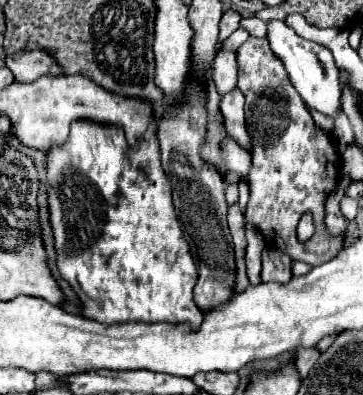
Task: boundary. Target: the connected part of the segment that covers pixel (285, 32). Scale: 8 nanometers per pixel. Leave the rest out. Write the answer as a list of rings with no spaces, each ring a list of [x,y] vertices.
[[[270,20],[266,24],[268,24],[266,38],[270,42],[270,48],[282,60],[282,64],[290,76],[290,82],[294,84],[294,88],[298,90],[298,94],[302,96],[306,106],[320,110],[328,116],[334,116],[340,110],[342,84],[340,84],[340,72],[338,72],[328,48],[298,36],[284,20]]]

